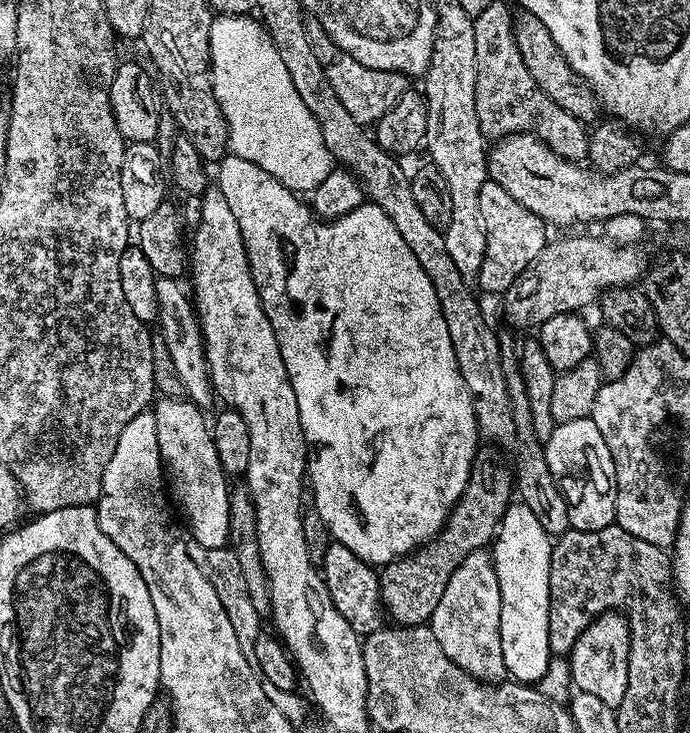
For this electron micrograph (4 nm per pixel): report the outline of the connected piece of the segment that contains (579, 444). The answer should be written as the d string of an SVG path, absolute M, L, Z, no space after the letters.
M591 418L579 420L578 422L566 422L565 424L557 424L554 434L544 444L544 453L546 454L546 462L550 466L550 474L556 480L556 485L560 488L560 493L564 495L564 500L568 503L568 523L577 532L597 532L603 528L608 528L616 523L616 467L612 461L612 451L606 442L606 438L602 436L602 430L598 430L598 426Z

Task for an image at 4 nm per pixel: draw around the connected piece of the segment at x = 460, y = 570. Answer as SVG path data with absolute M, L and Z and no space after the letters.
M487 551L470 554L454 570L438 606L430 619L430 627L446 658L485 685L500 685L509 675L502 650L500 633L500 591L498 576Z

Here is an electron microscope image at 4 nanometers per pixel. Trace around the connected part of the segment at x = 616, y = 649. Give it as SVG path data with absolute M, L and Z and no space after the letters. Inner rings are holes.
M606 611L570 648L572 683L586 694L594 694L611 706L619 706L628 685L628 655L631 652L632 630L629 618L619 611ZM572 652L572 656L571 656Z

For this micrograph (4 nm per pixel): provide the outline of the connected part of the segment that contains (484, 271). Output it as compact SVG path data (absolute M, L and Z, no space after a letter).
M490 179L480 191L480 221L484 223L484 257L478 284L488 292L502 294L532 268L543 252L546 245L546 223L542 216L531 212L517 196Z

